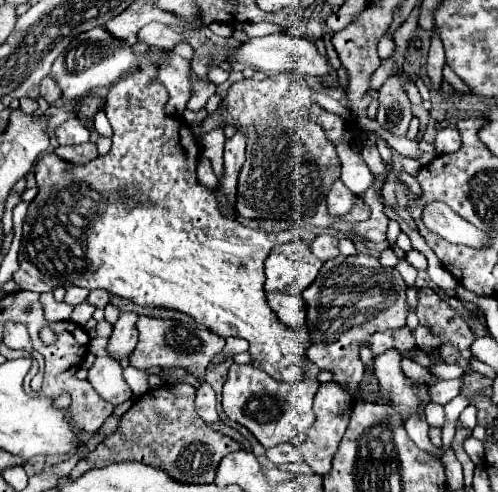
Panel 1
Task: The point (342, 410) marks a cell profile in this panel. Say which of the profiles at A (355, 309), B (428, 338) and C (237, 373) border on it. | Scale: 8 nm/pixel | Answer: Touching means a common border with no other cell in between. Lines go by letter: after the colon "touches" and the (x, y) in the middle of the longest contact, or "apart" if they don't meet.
A: touches (344, 389)
B: apart
C: touches (312, 407)

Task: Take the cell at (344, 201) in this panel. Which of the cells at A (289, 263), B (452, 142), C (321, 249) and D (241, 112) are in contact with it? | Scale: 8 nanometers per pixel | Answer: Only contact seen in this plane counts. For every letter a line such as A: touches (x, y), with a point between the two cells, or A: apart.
A: apart
B: apart
C: apart
D: touches (326, 201)

